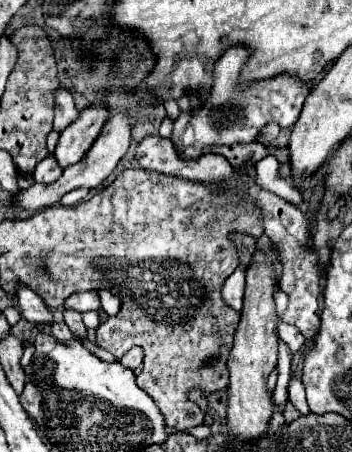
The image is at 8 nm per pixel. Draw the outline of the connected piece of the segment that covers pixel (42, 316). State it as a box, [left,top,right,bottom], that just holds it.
[18,287,52,323]

